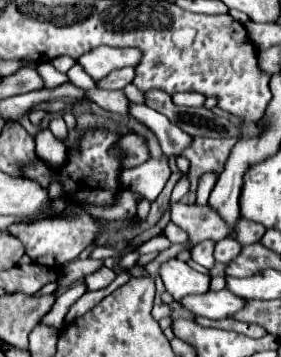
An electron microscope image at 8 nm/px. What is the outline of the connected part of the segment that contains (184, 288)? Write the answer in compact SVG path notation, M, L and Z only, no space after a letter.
M170 259L160 267L160 277L164 281L166 291L176 299L184 299L186 295L202 295L210 291L210 275L198 273L190 269L184 261Z

